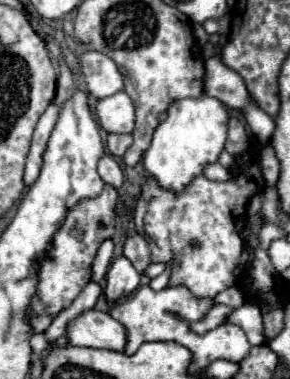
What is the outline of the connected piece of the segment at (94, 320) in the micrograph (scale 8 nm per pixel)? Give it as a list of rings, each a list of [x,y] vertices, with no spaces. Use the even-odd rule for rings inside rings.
[[[90,309],[90,311],[82,313],[68,325],[66,333],[68,333],[70,345],[110,349],[110,351],[118,351],[118,353],[124,353],[124,349],[126,349],[124,325],[102,311]]]

